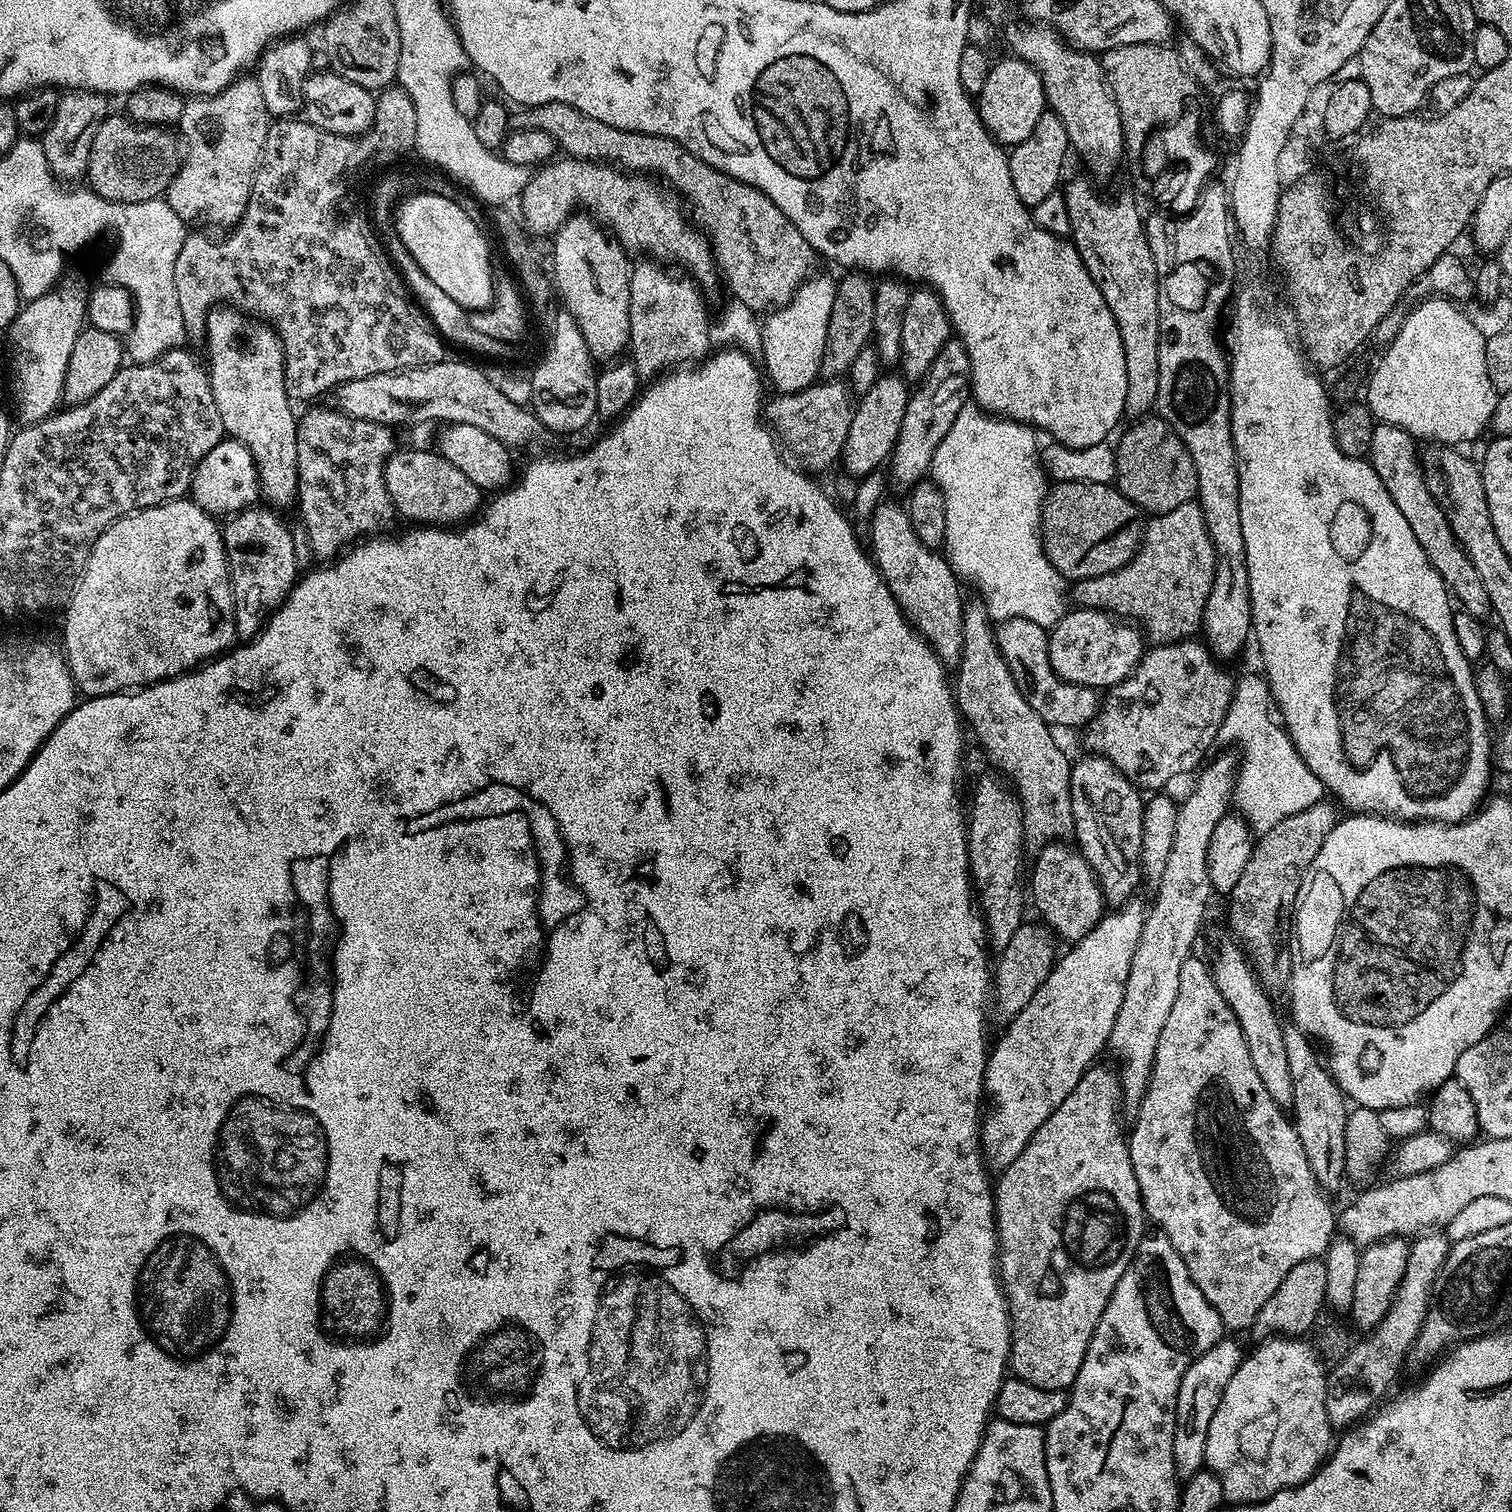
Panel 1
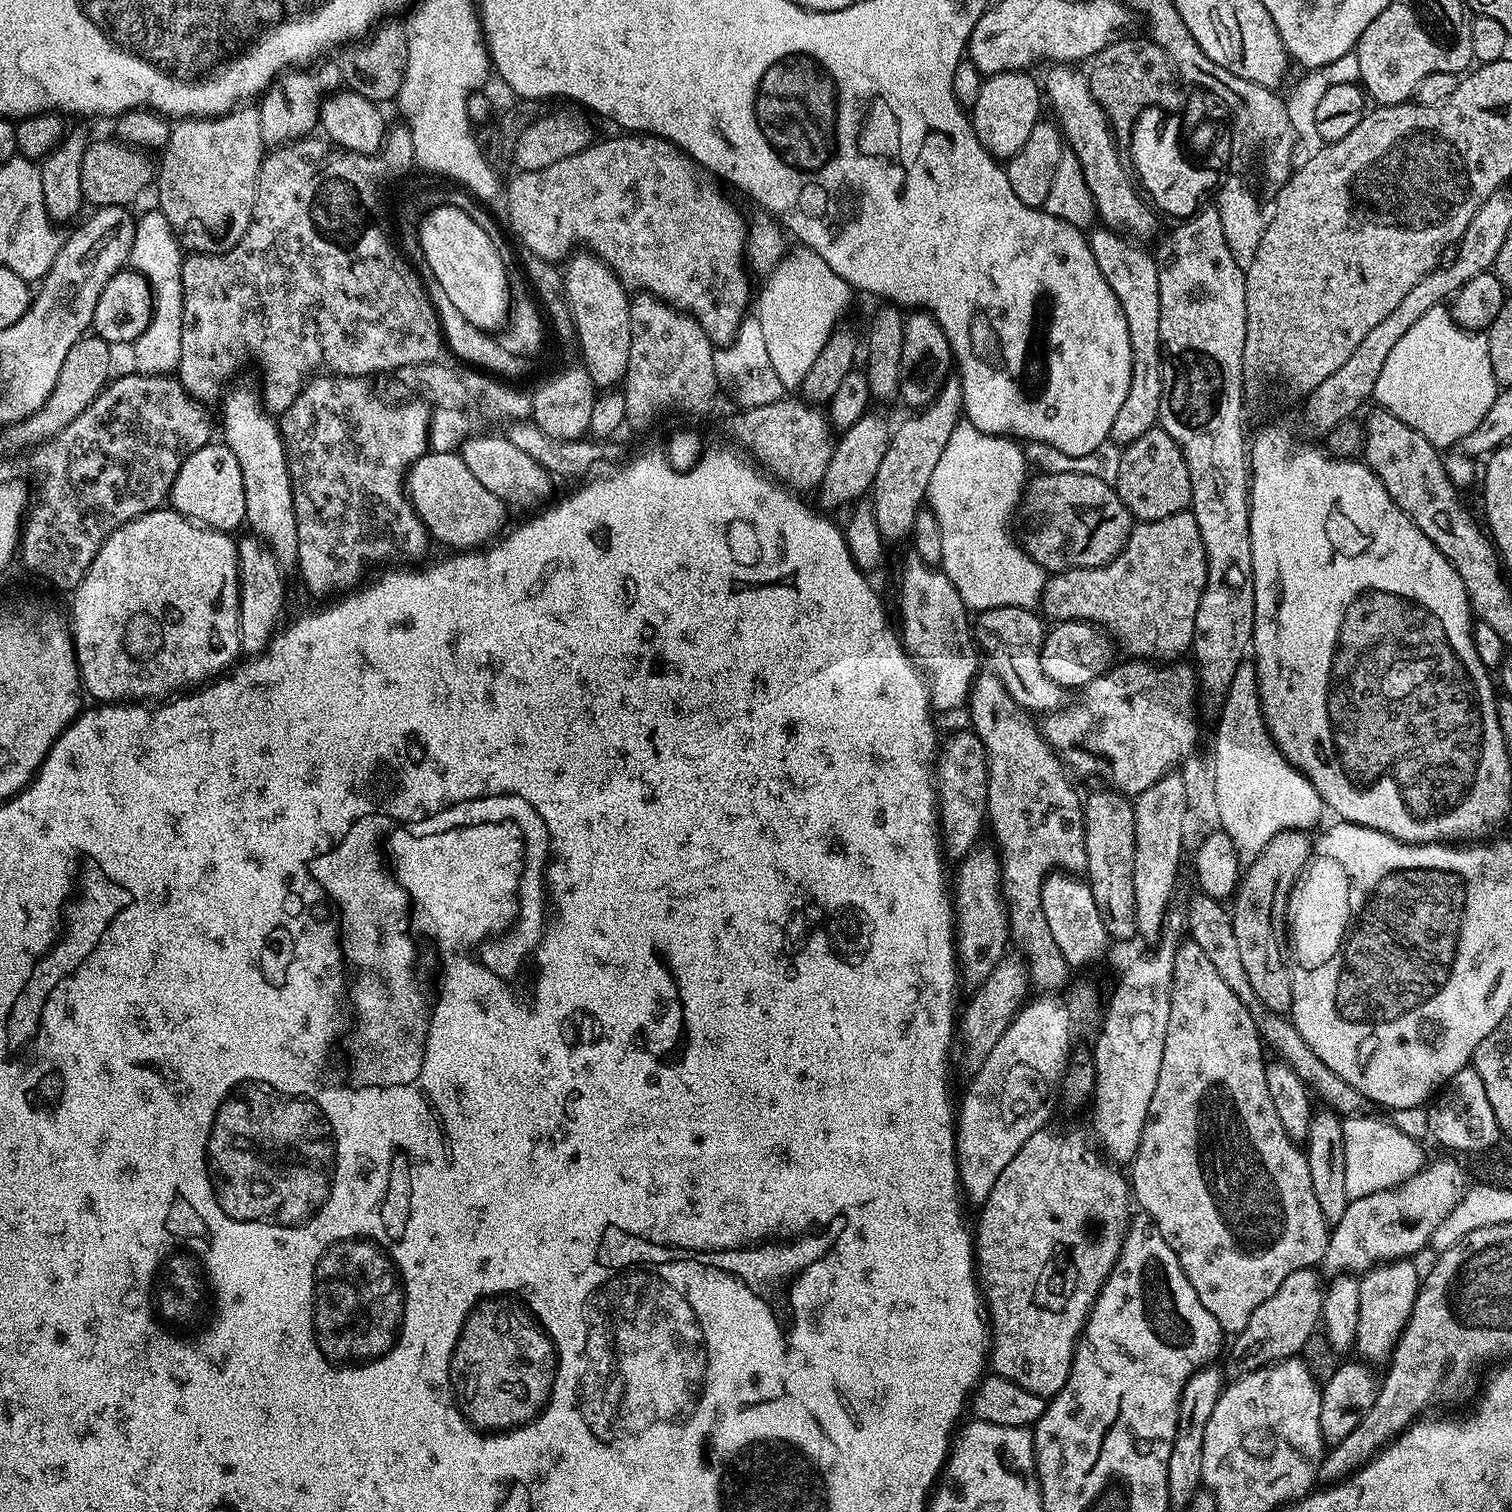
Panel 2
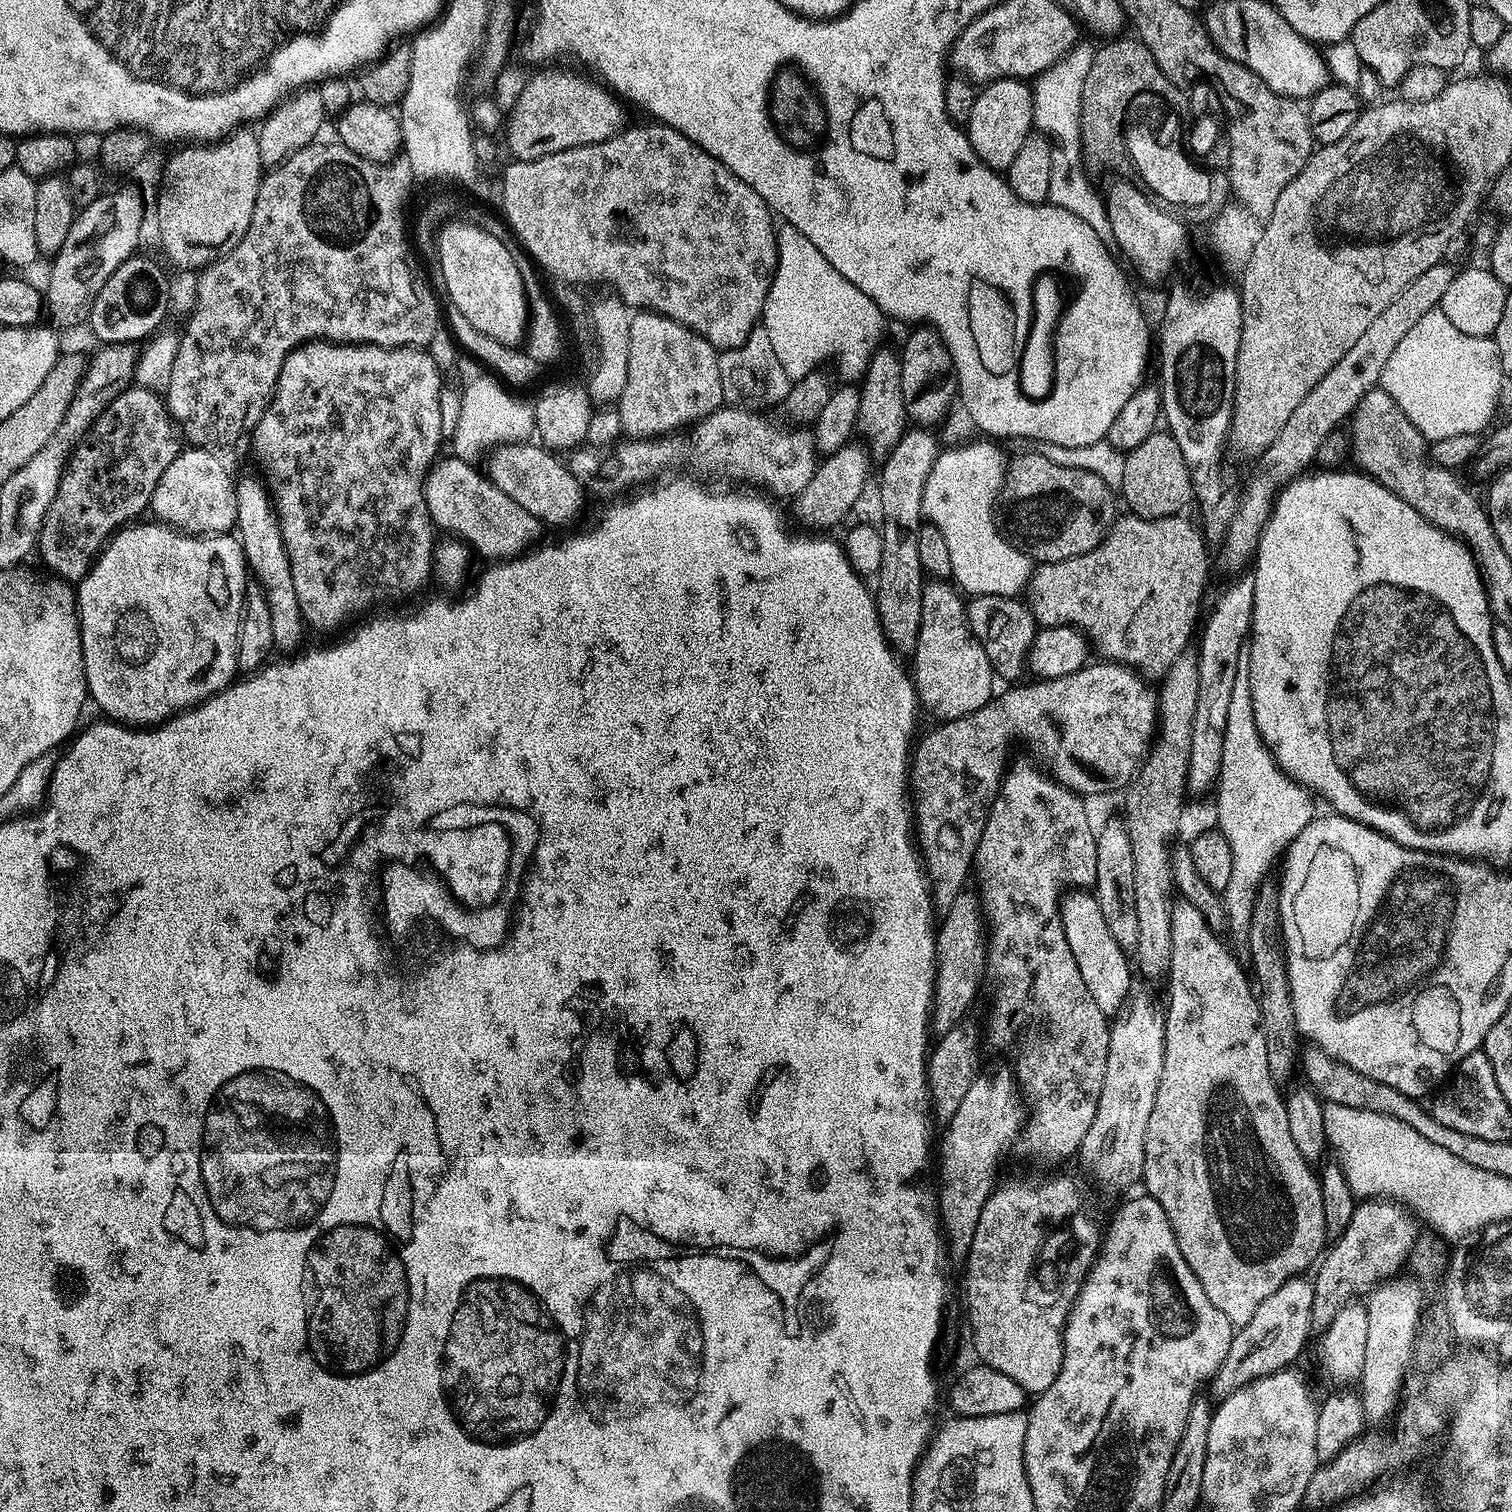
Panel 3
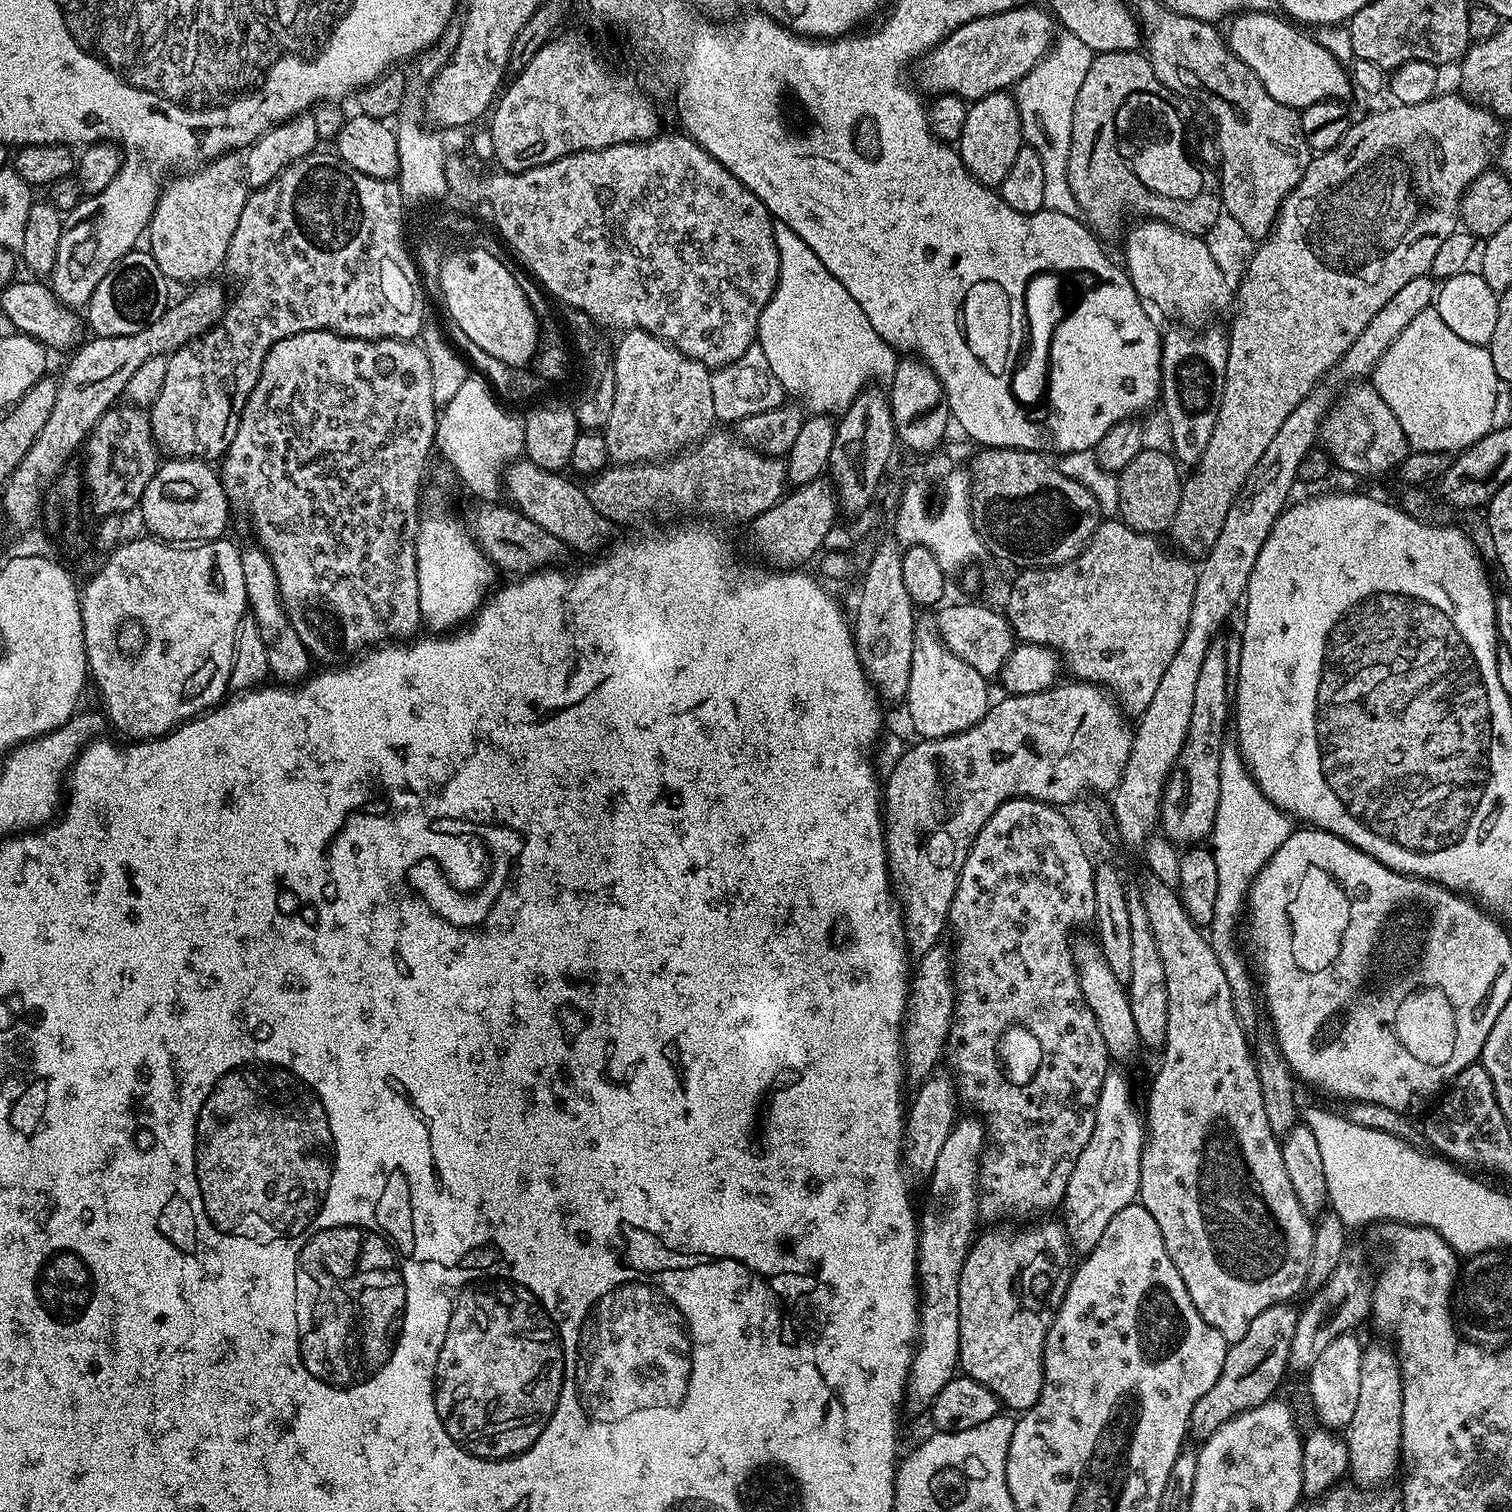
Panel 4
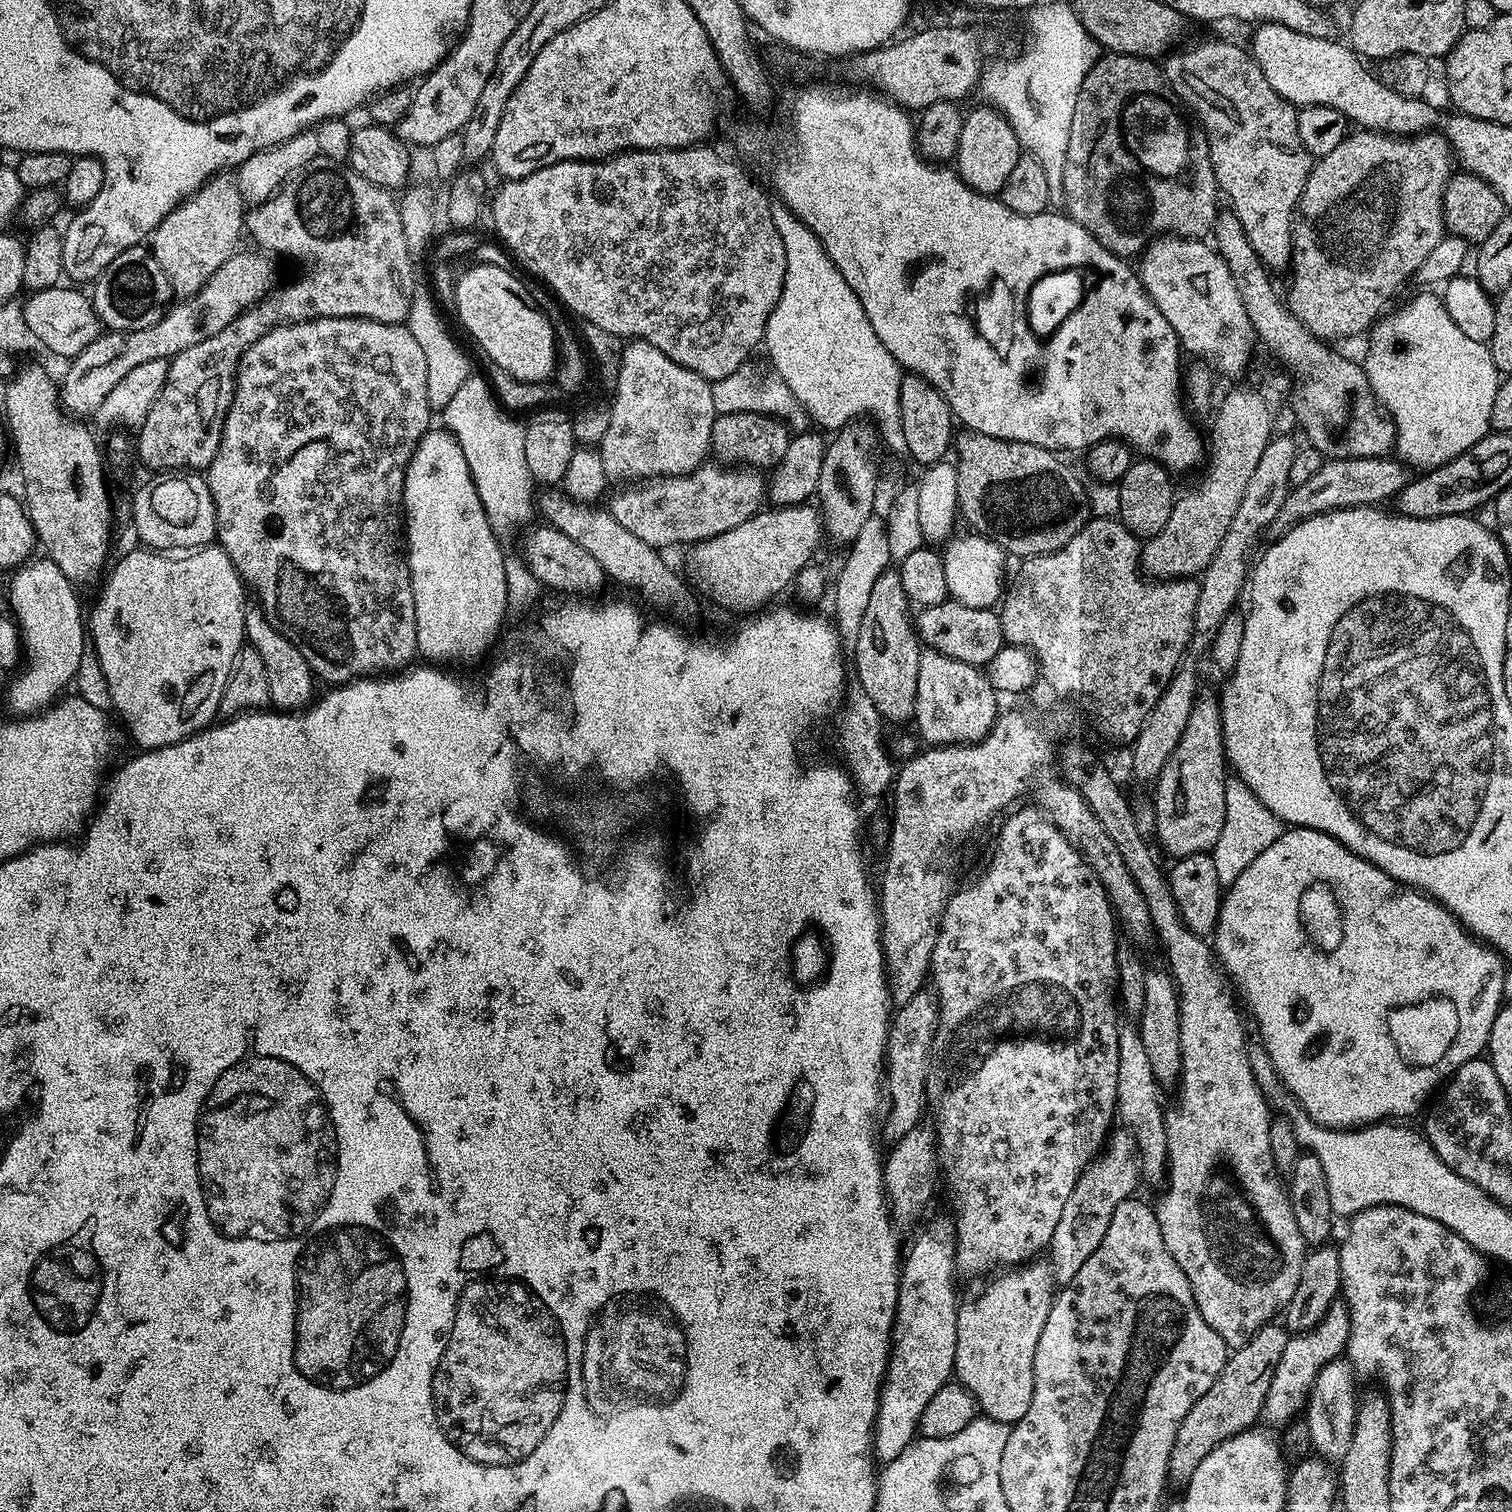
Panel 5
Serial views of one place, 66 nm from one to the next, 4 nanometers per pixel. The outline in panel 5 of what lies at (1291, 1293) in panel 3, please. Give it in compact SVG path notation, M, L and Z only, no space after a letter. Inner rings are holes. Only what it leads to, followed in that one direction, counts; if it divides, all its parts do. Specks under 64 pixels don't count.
M1276 1322L1264 1324L1241 1348L1235 1349L1224 1363L1222 1374L1214 1386L1210 1386L1210 1390L1206 1390L1206 1394L1202 1394L1202 1398L1190 1406L1190 1414L1182 1418L1168 1463L1168 1479L1173 1485L1187 1485L1188 1479L1194 1470L1198 1470L1210 1450L1231 1436L1248 1431L1261 1419L1266 1390L1270 1390L1270 1378L1274 1378L1274 1370L1278 1370L1278 1358L1282 1358L1282 1350L1286 1350L1289 1337L1289 1333L1278 1325Z

